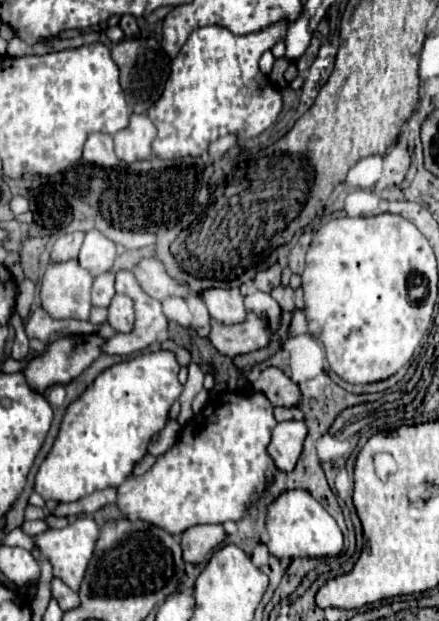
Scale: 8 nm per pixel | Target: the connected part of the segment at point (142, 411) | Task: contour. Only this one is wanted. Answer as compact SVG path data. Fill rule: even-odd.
M166 350L148 352L134 360L120 362L120 364L104 370L84 390L84 394L68 406L62 426L60 426L60 434L58 434L50 454L46 456L46 460L40 464L34 490L44 500L72 502L72 500L80 500L80 496L88 496L96 490L120 486L132 474L134 466L144 458L152 436L164 428L164 424L168 420L168 410L182 392L182 384L178 382L178 370L180 370L180 366L178 366L174 354L166 352Z

